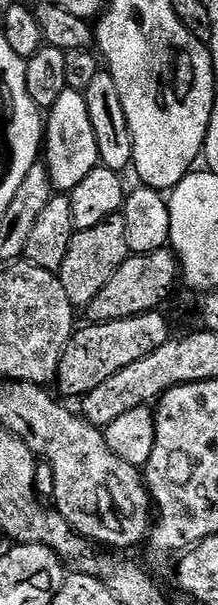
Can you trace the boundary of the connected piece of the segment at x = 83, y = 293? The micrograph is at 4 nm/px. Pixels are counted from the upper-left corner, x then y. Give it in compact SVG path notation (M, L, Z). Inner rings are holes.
M123 220L103 221L98 223L98 227L73 232L66 259L62 259L58 274L62 288L66 291L66 299L70 299L74 307L88 306L94 295L98 295L98 291L102 291L102 287L106 287L106 283L114 279L118 267L129 256Z

